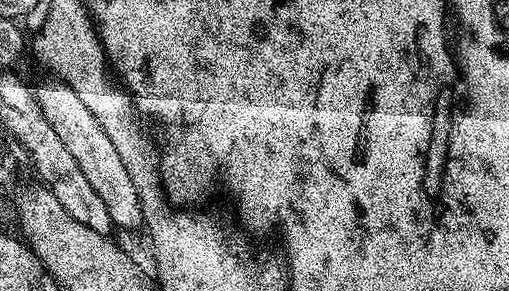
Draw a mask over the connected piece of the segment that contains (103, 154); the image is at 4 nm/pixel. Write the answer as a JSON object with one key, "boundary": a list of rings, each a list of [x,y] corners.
{"boundary":[[[49,80],[50,82],[37,87],[36,97],[44,118],[52,126],[64,143],[67,151],[73,155],[78,167],[87,179],[91,187],[98,193],[104,205],[108,208],[108,214],[113,225],[119,229],[134,230],[143,225],[143,212],[140,199],[134,187],[133,179],[122,165],[122,158],[110,141],[101,124],[83,105],[78,94],[70,90],[63,81]]]}

